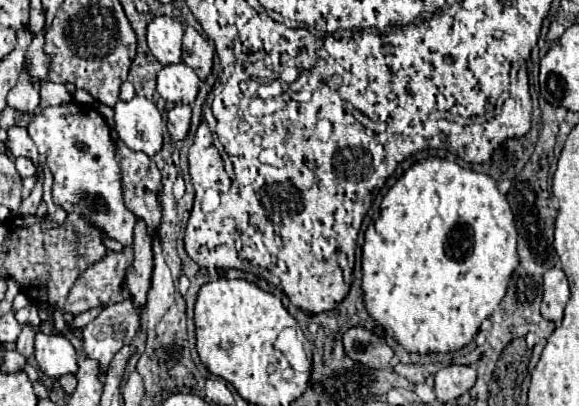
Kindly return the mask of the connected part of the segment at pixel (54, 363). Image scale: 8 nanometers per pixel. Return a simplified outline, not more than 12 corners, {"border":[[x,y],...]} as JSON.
{"border":[[35,334],[35,360],[49,378],[77,372],[73,344]]}

